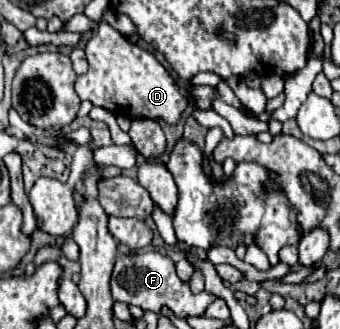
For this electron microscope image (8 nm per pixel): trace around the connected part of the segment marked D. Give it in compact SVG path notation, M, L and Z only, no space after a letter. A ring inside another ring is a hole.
M100 24L94 36L86 42L86 58L88 72L78 76L76 92L80 100L88 100L94 106L102 106L116 116L130 118L152 118L164 120L170 126L176 126L182 118L182 112L192 102L198 110L210 110L212 102L220 98L216 86L192 86L186 88L176 84L172 74L156 60L156 56L148 50L142 50L134 42L130 42L124 34L114 30L108 24Z

